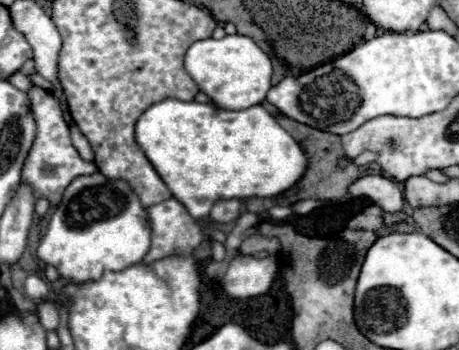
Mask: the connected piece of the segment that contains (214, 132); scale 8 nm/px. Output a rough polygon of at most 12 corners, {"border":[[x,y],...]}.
{"border":[[164,99],[136,141],[196,221],[278,197],[298,141],[262,105]]}

